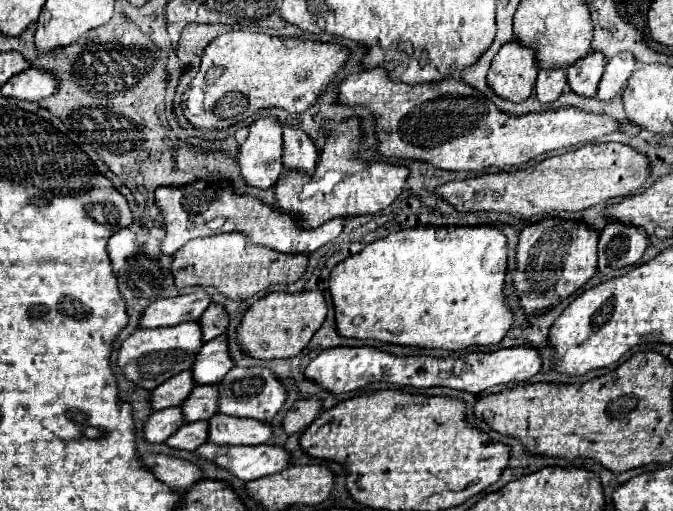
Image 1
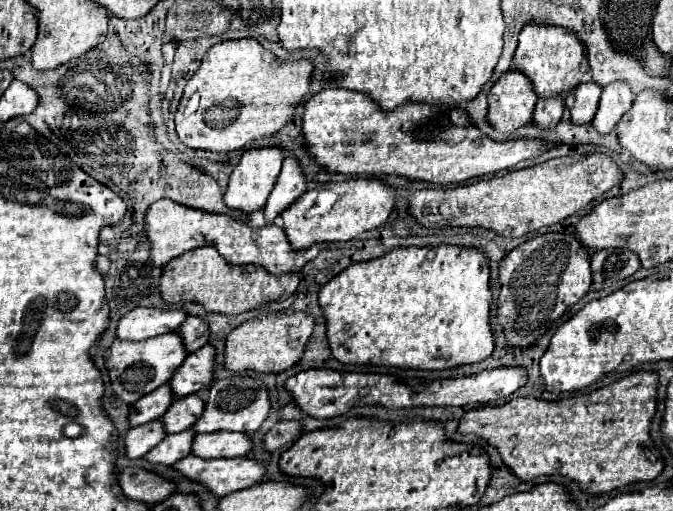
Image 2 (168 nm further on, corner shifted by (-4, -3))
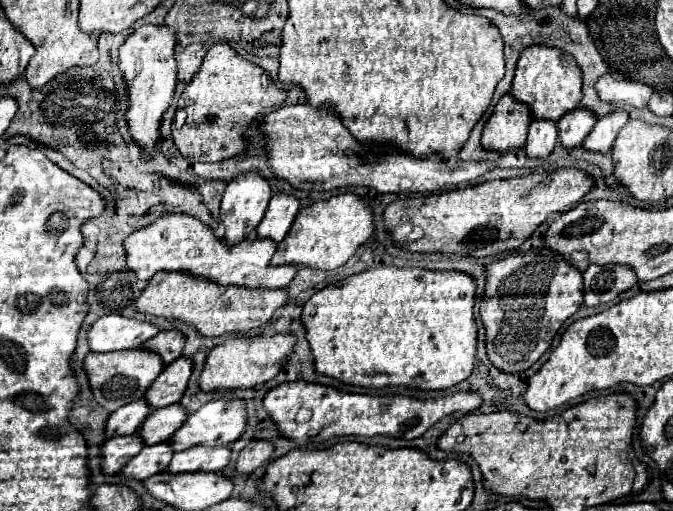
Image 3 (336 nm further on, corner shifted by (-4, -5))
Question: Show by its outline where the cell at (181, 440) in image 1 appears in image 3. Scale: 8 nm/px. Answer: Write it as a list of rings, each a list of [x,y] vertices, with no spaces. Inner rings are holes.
[[[170,441],[148,445],[136,457],[130,459],[130,463],[120,471],[120,475],[132,477],[132,479],[146,479],[154,473],[162,473],[168,467],[172,455],[174,455],[174,449]]]

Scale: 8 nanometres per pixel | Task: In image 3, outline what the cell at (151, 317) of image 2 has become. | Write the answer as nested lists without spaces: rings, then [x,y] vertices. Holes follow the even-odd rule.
[[[108,315],[100,317],[88,329],[88,343],[92,351],[122,351],[134,349],[144,345],[152,339],[160,329],[152,323],[142,323],[138,319],[122,317],[122,315]]]

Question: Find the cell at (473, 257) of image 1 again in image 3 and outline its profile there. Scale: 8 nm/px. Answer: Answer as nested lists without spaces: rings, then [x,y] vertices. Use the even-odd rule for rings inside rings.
[[[376,267],[334,281],[314,293],[302,311],[316,371],[362,387],[402,385],[414,389],[448,389],[474,371],[478,325],[474,321],[476,281],[460,271],[414,267]]]

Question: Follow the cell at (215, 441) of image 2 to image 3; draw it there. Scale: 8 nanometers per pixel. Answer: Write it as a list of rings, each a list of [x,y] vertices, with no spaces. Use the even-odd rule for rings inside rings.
[[[192,447],[176,453],[168,465],[168,473],[186,471],[222,471],[230,463],[230,447]]]

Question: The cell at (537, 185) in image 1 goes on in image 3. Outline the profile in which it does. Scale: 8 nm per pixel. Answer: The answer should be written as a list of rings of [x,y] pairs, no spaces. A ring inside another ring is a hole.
[[[560,167],[524,177],[496,179],[466,189],[406,197],[384,211],[384,227],[394,241],[410,251],[444,251],[486,257],[516,251],[548,219],[574,205],[596,189],[594,177],[580,167]]]

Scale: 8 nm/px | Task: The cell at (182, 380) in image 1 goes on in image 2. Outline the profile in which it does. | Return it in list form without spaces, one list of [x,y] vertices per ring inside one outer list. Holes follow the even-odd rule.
[[[168,383],[164,387],[158,387],[156,391],[144,395],[144,399],[138,399],[136,403],[132,403],[132,409],[128,415],[130,427],[160,419],[160,415],[166,413],[166,409],[172,405],[172,401],[174,401],[174,395],[172,395]]]

